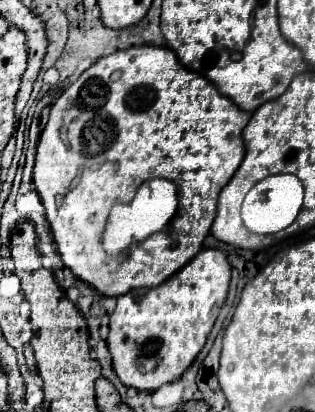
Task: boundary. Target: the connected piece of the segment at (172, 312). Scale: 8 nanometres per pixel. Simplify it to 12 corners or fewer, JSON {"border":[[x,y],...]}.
{"border":[[202,249],[120,295],[106,339],[120,381],[156,391],[204,347],[232,267]]}

